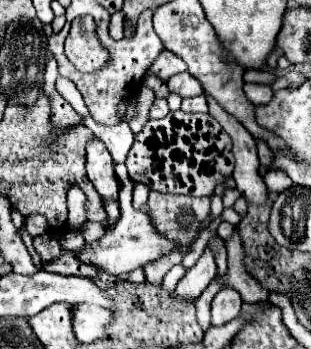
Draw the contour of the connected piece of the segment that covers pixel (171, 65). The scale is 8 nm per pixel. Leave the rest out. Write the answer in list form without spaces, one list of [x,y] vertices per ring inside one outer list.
[[[162,50],[158,54],[158,58],[154,60],[154,64],[150,66],[150,72],[158,78],[162,78],[164,82],[172,76],[172,74],[178,74],[178,72],[184,72],[186,66],[184,66],[184,60],[178,58],[176,54],[168,52],[168,50]]]

